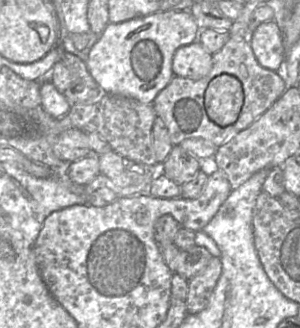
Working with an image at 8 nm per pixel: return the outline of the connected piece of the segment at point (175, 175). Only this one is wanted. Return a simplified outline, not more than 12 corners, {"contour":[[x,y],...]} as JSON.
{"contour":[[174,146],[160,164],[178,185],[201,171],[201,159]]}

